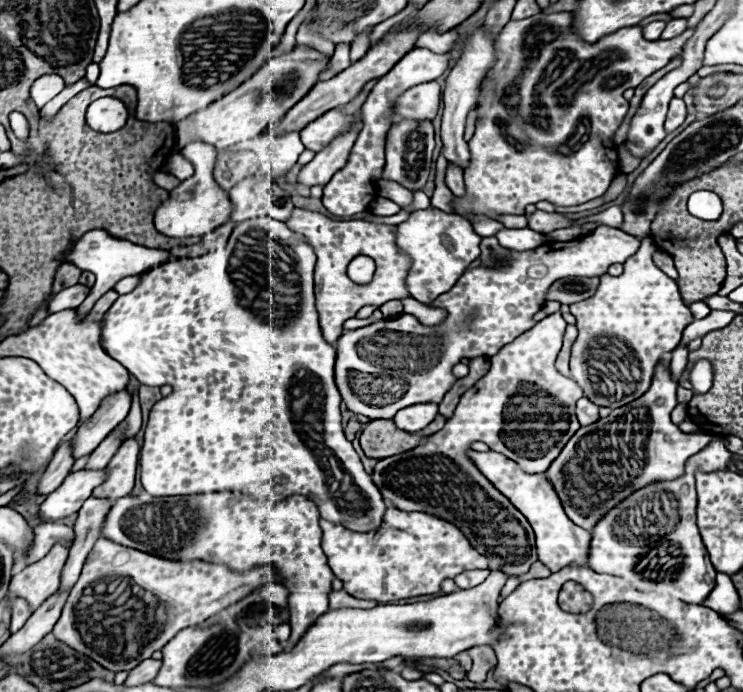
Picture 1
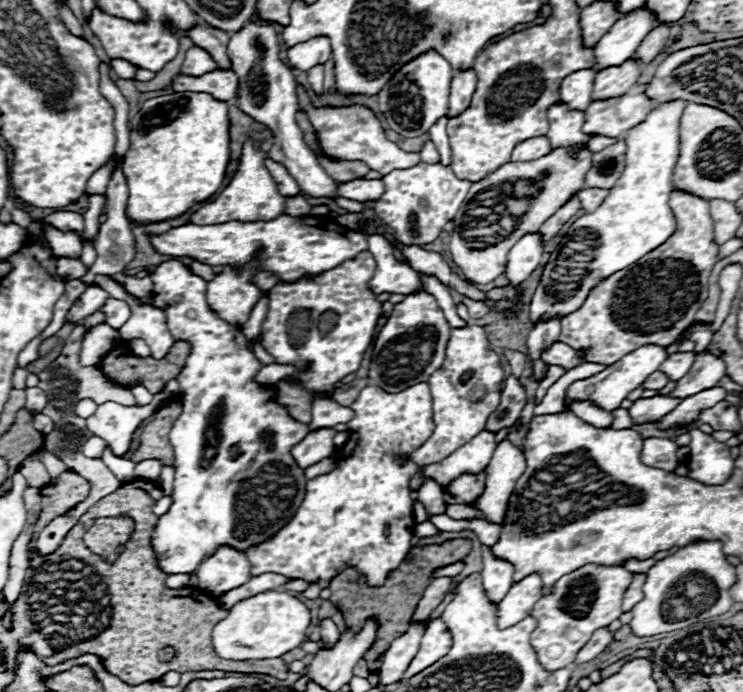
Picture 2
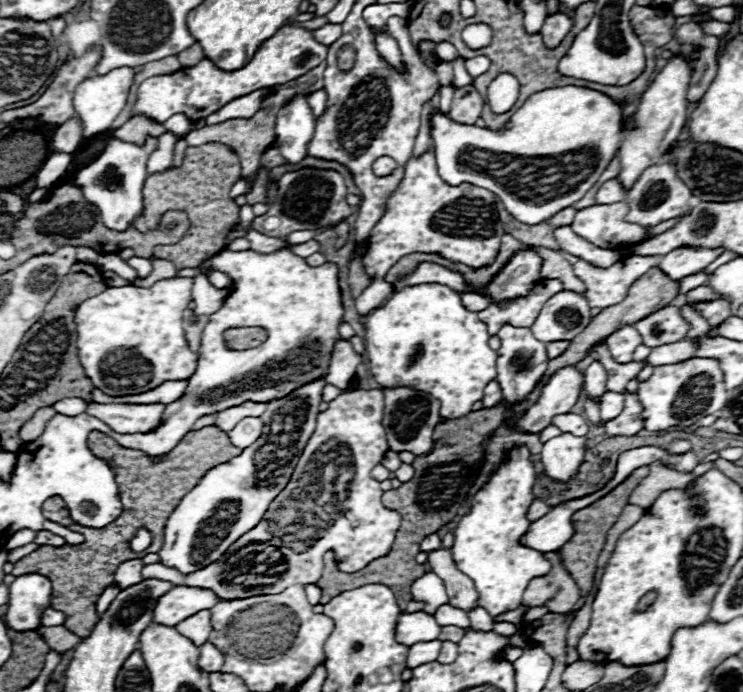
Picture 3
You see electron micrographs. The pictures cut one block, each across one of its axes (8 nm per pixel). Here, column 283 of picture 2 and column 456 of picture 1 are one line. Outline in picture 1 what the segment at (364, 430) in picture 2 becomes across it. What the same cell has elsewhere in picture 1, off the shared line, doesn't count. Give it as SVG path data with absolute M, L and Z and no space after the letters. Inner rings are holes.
M388 506L382 526L374 532L352 532L340 524L332 524L326 520L320 520L320 526L324 532L322 550L328 556L328 564L332 572L344 582L344 590L348 594L354 594L354 598L374 598L378 602L394 602L424 594L436 594L440 592L442 580L454 578L466 570L488 568L486 556L478 554L454 524L442 522L440 518L434 518L430 514L402 512L394 506Z

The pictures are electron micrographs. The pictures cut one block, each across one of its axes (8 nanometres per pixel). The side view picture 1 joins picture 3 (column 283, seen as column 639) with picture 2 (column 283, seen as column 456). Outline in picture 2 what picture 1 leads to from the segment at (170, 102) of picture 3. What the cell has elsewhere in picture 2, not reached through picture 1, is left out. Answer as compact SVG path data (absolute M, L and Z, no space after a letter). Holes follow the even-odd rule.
M246 140L242 146L238 170L236 170L232 182L212 202L206 202L202 208L192 212L190 222L196 222L196 224L222 224L222 222L232 222L232 220L258 222L258 220L278 218L278 214L284 214L286 200L280 196L272 174L264 166L266 156L268 154L264 150L254 146L254 140Z

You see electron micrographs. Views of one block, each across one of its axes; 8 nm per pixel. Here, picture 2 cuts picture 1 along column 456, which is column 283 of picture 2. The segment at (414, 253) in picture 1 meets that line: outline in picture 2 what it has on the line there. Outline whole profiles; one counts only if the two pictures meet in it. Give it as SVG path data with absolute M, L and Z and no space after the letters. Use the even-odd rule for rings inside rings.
M282 214L268 222L248 222L248 224L242 222L226 222L212 226L184 224L178 228L170 228L164 234L148 236L148 240L158 254L190 256L210 266L224 266L224 264L234 266L250 262L258 246L264 246L264 254L260 256L264 270L274 272L276 278L284 282L294 282L306 274L320 274L368 250L366 236L356 234L346 226L340 226L330 216L292 218L288 214Z

